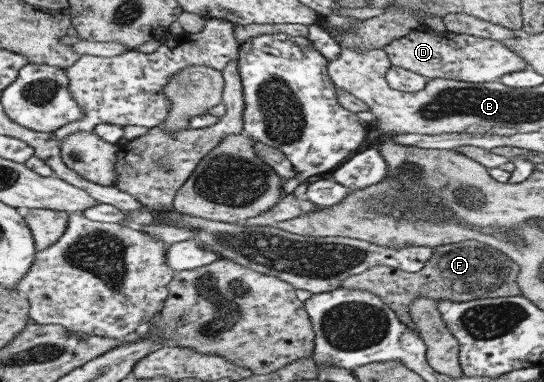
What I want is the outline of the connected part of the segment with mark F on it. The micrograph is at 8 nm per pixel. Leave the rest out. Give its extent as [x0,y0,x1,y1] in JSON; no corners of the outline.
[340,241,522,335]

